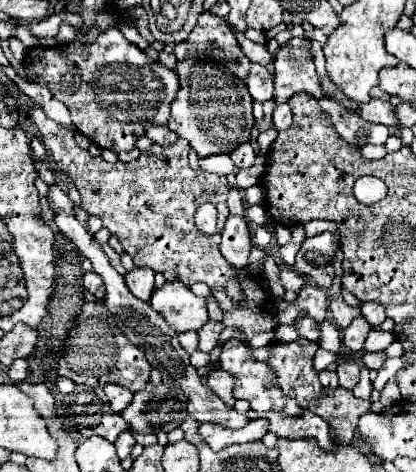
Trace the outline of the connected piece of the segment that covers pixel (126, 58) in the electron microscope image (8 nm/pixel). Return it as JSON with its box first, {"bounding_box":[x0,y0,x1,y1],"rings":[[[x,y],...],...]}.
{"bounding_box":[19,28,179,154],"rings":[[[117,28],[99,34],[91,44],[75,40],[55,48],[29,48],[19,76],[45,84],[69,108],[71,120],[81,134],[93,144],[117,154],[121,150],[133,150],[145,126],[167,124],[169,108],[179,88],[179,78],[173,70],[149,60]]]}

